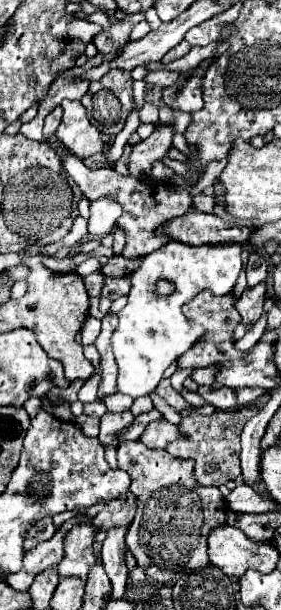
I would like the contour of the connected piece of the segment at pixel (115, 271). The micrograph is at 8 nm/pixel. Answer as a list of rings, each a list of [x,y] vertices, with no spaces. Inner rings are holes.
[[[117,255],[107,261],[107,265],[101,269],[101,273],[107,277],[125,277],[125,275],[131,275],[141,265],[141,261],[143,261],[143,257],[125,259],[125,257]]]

